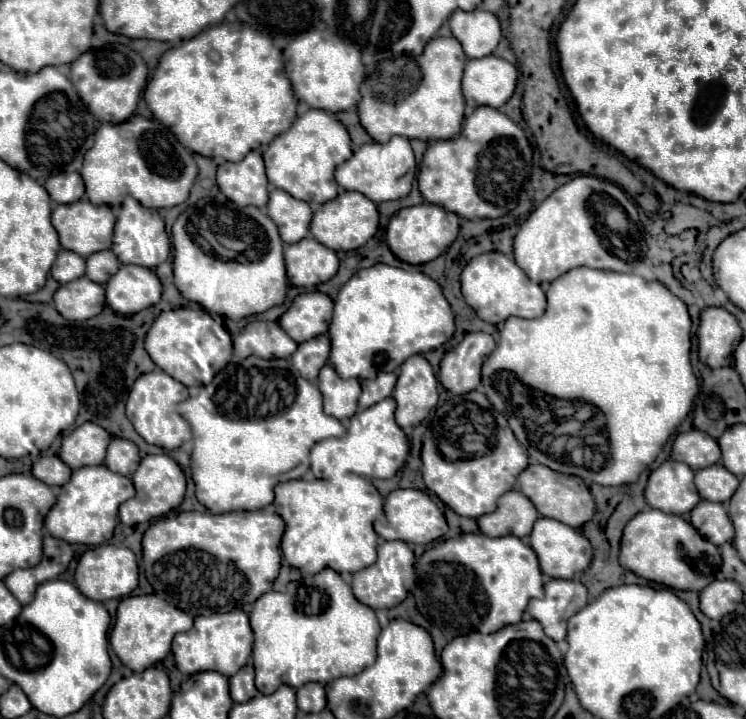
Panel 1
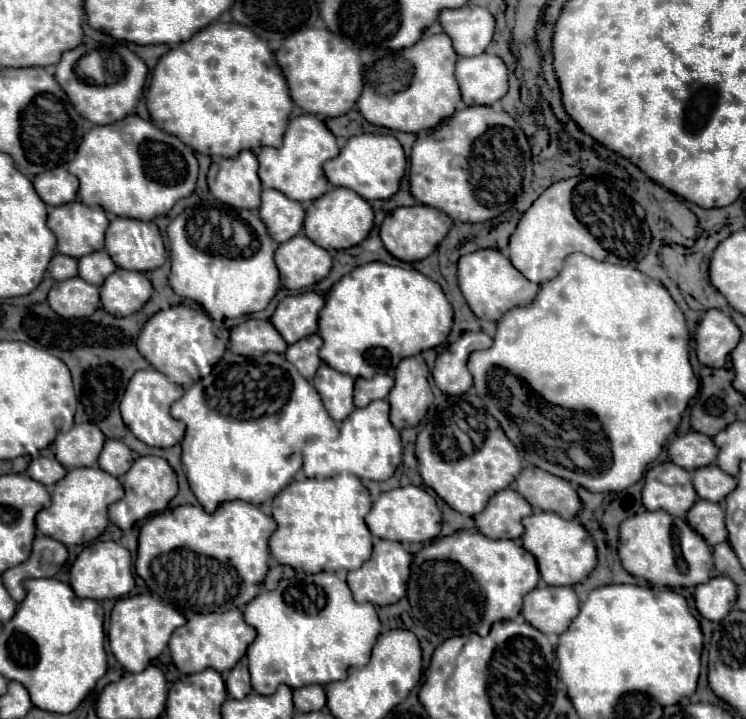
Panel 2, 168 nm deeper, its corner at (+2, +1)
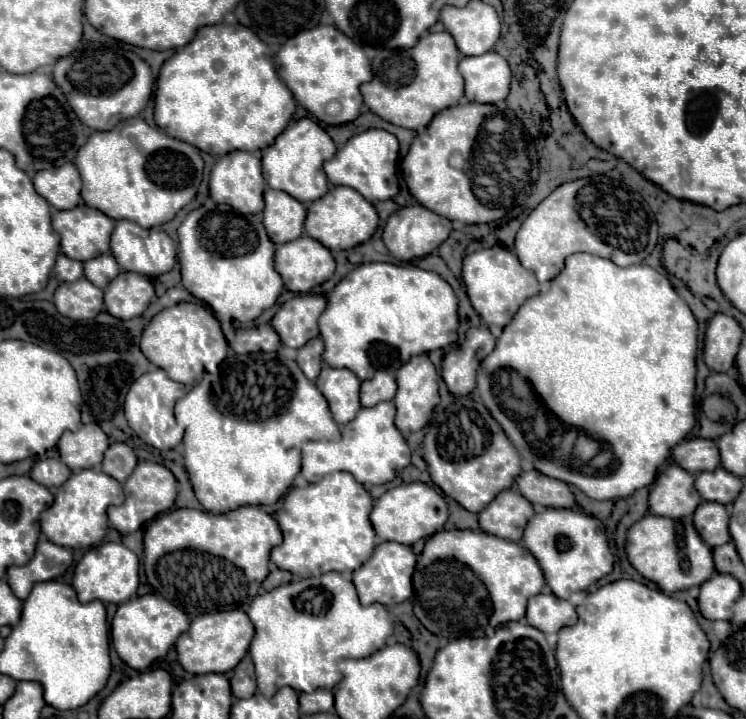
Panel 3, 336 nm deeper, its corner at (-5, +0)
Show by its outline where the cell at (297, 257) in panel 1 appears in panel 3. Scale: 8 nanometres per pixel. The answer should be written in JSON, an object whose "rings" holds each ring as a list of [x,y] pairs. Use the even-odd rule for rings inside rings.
{"rings":[[[300,236],[298,240],[276,248],[274,268],[288,290],[308,292],[334,274],[334,258],[318,240]]]}

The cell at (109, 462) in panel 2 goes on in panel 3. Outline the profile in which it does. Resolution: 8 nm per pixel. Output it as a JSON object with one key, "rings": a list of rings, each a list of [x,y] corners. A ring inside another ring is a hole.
{"rings":[[[110,444],[110,448],[104,454],[104,462],[102,462],[102,470],[112,476],[114,480],[118,480],[120,484],[126,482],[126,478],[132,474],[132,470],[136,468],[136,454],[132,452],[132,448],[128,444]]]}

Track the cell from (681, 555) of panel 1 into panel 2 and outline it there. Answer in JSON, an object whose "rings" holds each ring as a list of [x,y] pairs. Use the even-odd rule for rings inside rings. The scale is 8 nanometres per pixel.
{"rings":[[[643,511],[621,523],[619,559],[627,573],[661,587],[695,587],[707,583],[713,571],[711,547],[685,523],[665,511]]]}

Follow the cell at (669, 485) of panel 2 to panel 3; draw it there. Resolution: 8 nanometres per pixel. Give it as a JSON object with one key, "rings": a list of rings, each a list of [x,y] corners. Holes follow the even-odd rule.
{"rings":[[[672,464],[658,474],[650,490],[650,512],[656,516],[684,518],[700,504],[700,494],[694,488],[694,476]]]}

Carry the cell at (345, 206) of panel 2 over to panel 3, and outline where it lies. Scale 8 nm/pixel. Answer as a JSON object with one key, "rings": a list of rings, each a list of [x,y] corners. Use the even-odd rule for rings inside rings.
{"rings":[[[334,186],[326,192],[326,196],[312,202],[304,222],[306,234],[314,240],[320,240],[320,244],[324,244],[330,250],[338,250],[338,248],[350,250],[366,242],[374,234],[376,226],[378,226],[378,214],[374,206],[368,200],[364,200],[364,196],[360,196],[354,188],[348,186]]]}

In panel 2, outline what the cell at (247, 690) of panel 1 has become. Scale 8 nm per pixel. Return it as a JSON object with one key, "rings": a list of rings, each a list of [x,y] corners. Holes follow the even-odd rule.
{"rings":[[[241,659],[241,663],[237,663],[231,671],[229,671],[229,677],[227,677],[227,693],[229,697],[233,699],[243,699],[245,695],[249,695],[253,689],[251,689],[251,683],[249,683],[249,671],[247,671],[247,665],[243,663],[245,659]]]}

